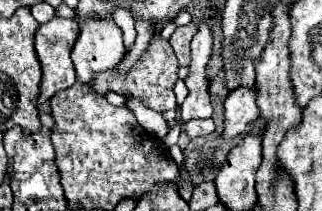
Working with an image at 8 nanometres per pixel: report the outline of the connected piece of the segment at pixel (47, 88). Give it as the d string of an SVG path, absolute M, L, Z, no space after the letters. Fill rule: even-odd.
M55 16L53 20L39 24L39 28L35 32L35 52L41 62L43 80L41 80L41 88L39 88L41 92L39 92L37 104L51 100L59 90L65 90L75 84L77 76L75 76L75 66L71 60L71 48L75 44L75 38L77 38L77 22L75 20L65 20L65 18Z

